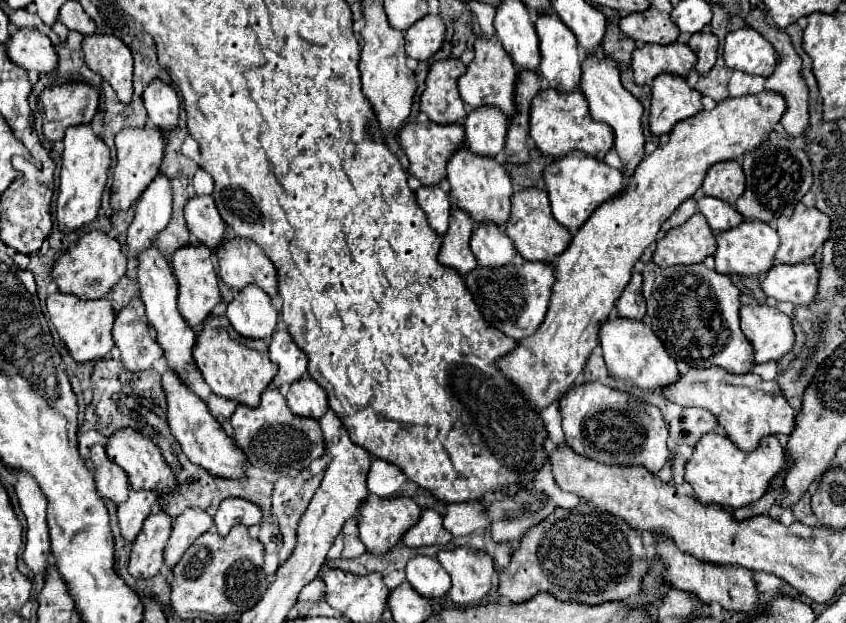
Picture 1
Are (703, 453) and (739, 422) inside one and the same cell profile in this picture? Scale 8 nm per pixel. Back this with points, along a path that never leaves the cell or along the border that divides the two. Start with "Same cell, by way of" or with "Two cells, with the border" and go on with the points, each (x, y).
Two cells, with the border (722, 431), (730, 437), (730, 440), (736, 446), (739, 446), (746, 452), (757, 450), (760, 447), (761, 441), (766, 436), (776, 435)

